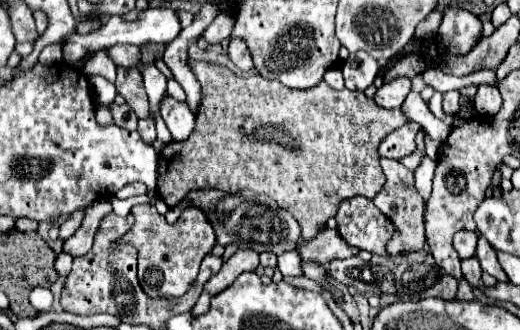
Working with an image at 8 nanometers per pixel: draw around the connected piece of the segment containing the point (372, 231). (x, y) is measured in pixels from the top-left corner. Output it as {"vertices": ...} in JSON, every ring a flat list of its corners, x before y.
{"vertices":[[364,196,342,200,338,206,336,222,340,236,348,244,370,254,390,256,386,246,394,236,396,226,390,222,390,218,384,218,384,214,378,212,372,200]]}

